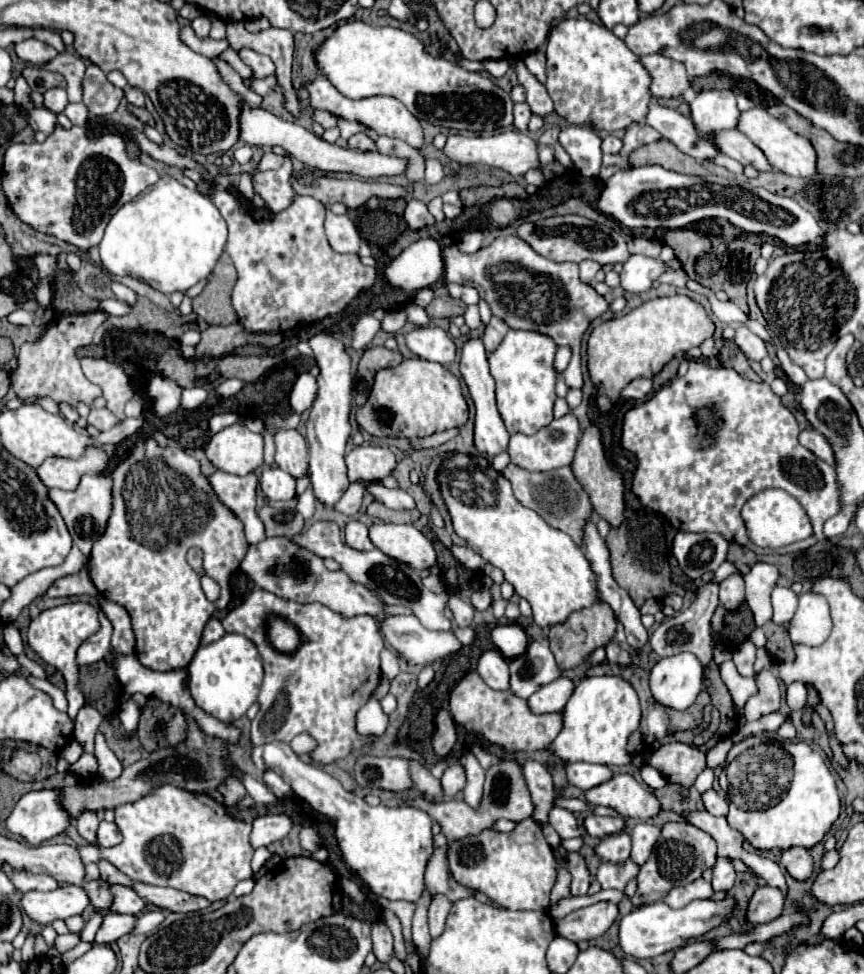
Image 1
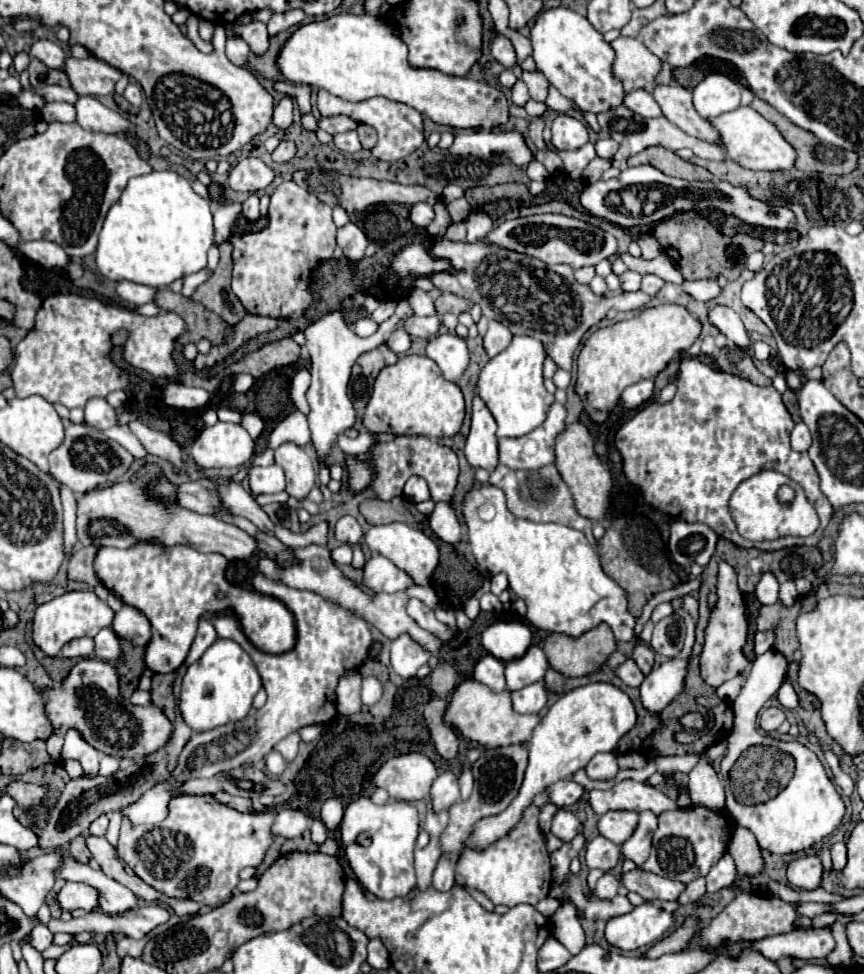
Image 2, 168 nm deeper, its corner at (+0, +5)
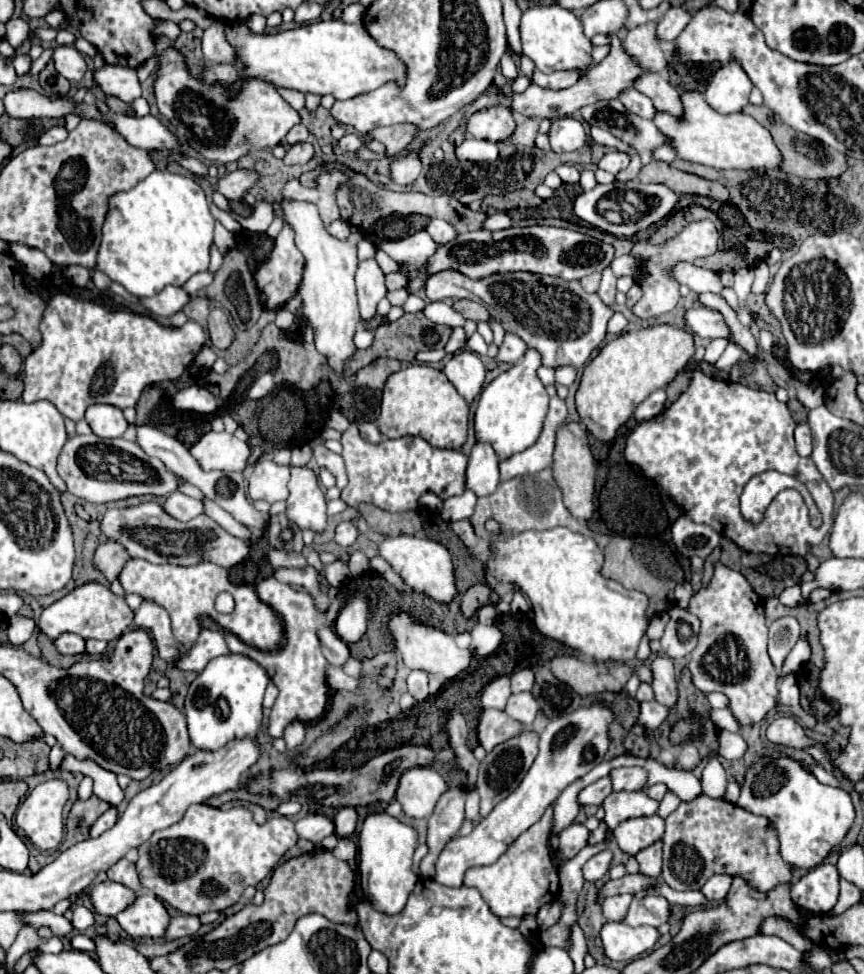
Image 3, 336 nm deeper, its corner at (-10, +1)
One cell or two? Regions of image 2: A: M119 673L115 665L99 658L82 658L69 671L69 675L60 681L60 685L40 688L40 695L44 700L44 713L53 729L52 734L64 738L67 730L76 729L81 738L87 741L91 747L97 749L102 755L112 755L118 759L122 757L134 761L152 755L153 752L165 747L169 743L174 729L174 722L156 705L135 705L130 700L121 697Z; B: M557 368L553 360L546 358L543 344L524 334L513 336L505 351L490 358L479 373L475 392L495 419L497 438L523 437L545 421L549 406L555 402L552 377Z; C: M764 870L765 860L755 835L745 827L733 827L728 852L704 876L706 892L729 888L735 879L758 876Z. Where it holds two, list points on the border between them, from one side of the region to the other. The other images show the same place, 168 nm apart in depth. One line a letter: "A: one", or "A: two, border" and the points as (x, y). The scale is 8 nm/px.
A: one
B: two, border (546, 358), (542, 363), (543, 383), (546, 390), (553, 394)
C: two, border (728, 852), (734, 865), (738, 877)

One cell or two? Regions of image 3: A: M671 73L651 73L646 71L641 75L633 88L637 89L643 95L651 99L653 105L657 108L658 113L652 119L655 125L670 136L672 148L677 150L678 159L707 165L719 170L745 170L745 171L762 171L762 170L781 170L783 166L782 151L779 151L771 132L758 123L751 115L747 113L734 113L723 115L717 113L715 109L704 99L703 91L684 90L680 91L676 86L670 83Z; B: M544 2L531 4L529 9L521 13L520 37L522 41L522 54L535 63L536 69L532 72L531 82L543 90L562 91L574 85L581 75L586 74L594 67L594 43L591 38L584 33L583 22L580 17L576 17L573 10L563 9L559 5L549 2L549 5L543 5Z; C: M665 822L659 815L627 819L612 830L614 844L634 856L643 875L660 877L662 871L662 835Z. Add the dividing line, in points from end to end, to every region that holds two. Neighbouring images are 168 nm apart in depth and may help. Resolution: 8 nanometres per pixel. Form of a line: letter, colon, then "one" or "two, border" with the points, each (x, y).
A: two, border (682, 91), (682, 117), (658, 112)
B: two, border (536, 69), (538, 68), (542, 72), (547, 73), (556, 70), (576, 70), (581, 74)
C: two, border (661, 840), (655, 840), (642, 848), (634, 856)

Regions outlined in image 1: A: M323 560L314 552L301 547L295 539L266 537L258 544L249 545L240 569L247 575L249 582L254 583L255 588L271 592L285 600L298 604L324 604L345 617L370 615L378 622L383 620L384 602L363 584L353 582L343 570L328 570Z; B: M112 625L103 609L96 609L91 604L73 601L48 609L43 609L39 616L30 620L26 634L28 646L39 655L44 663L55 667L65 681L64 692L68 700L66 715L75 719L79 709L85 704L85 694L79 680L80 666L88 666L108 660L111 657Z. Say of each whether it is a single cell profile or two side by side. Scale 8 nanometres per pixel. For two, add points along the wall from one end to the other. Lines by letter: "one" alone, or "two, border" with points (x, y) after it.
A: one
B: two, border (98, 609), (98, 629), (76, 650), (76, 661), (80, 665)

